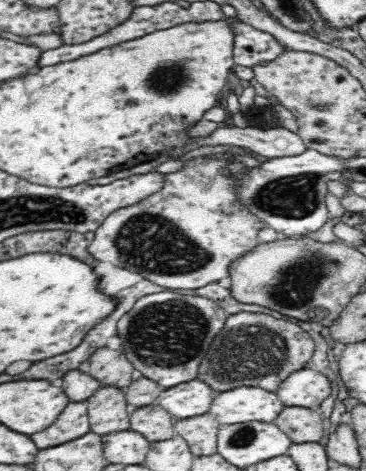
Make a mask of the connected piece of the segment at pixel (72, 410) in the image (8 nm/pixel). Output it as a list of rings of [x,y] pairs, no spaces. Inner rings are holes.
[[[85,401],[77,402],[76,404],[68,404],[66,406],[66,410],[62,412],[62,416],[58,416],[58,420],[50,426],[50,428],[46,428],[46,430],[42,430],[42,432],[38,432],[38,434],[34,434],[34,436],[30,436],[34,442],[36,442],[36,446],[38,448],[52,448],[52,446],[58,446],[58,444],[64,444],[70,442],[70,440],[76,440],[76,438],[80,438],[80,436],[84,436],[91,431],[87,404]]]

